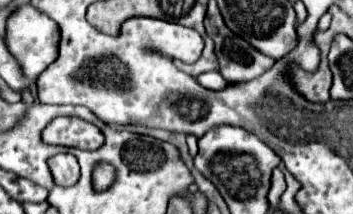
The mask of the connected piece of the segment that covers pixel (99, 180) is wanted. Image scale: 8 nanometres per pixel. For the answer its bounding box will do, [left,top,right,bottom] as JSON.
[92,162,116,192]

